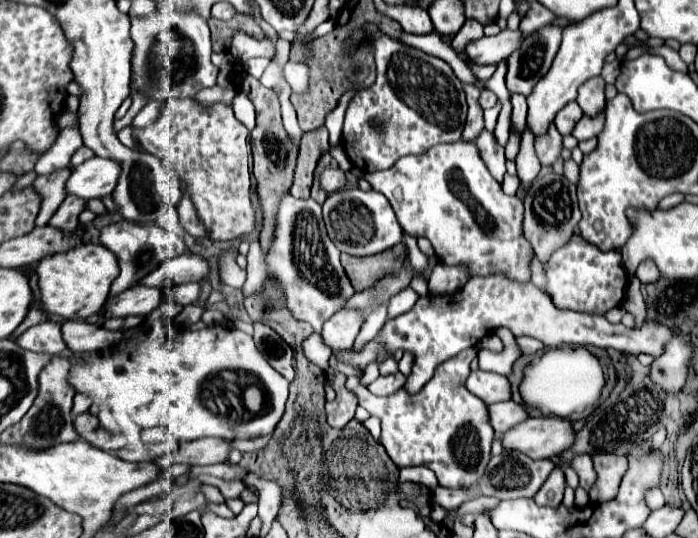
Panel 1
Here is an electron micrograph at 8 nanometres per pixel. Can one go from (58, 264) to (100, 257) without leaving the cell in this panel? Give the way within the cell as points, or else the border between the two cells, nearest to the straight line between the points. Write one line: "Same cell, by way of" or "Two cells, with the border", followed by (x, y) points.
Same cell, by way of (105, 266)

